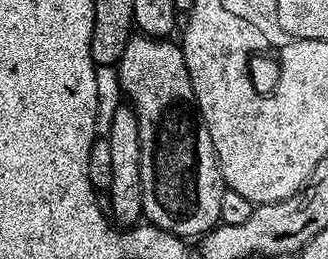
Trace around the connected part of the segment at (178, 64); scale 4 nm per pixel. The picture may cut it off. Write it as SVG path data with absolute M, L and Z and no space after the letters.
M145 35L131 36L124 55L118 60L118 78L127 102L132 103L136 119L140 123L140 179L144 187L142 212L145 220L159 225L164 231L175 233L183 239L201 238L219 224L220 195L224 188L222 173L218 169L218 157L212 147L212 139L198 114L198 104L192 91L192 79L184 63L181 44L173 40Z

